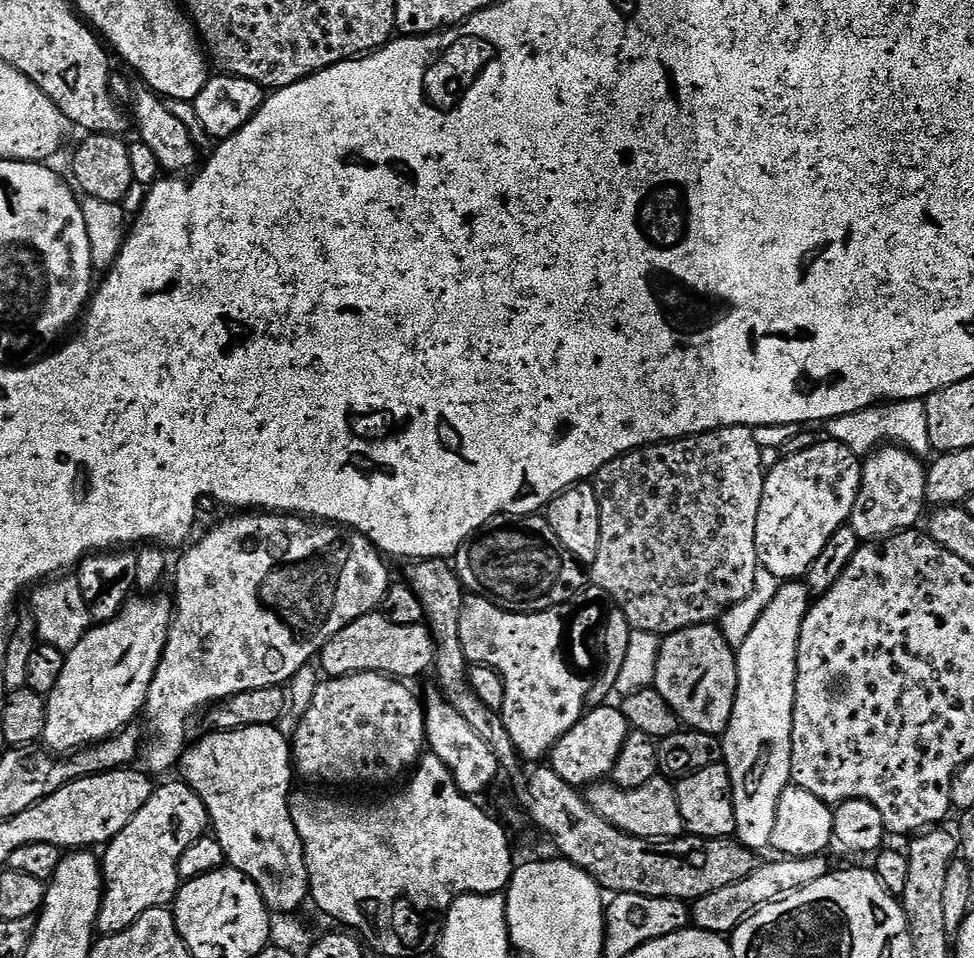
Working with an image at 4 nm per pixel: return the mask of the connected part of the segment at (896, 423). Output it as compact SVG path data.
M894 400L891 402L881 402L871 408L863 408L861 412L854 414L846 414L839 416L833 420L827 421L827 435L833 440L837 440L839 444L844 444L856 456L864 458L869 452L875 452L877 448L884 445L899 446L908 452L912 452L915 456L921 458L927 457L927 452L933 451L930 442L930 430L926 426L926 406L924 400Z

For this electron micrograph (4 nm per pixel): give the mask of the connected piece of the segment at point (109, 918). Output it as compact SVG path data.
M185 782L177 783L164 784L161 788L159 785L146 806L130 818L126 830L118 833L103 849L104 900L96 919L101 933L126 930L146 910L163 908L175 901L182 883L178 858L210 828L202 798Z

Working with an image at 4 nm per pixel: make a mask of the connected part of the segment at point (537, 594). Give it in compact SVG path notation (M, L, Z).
M501 514L487 522L470 539L461 544L454 557L454 567L461 585L471 595L481 596L505 608L508 612L544 612L547 608L560 608L567 600L572 600L586 584L586 572L580 561L575 560L558 542L558 534L550 530L543 515L509 516Z

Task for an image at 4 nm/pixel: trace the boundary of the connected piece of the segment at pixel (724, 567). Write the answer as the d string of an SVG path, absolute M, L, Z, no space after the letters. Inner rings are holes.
M726 426L713 432L699 432L696 436L681 436L679 440L665 440L636 448L614 458L594 477L594 487L598 494L598 510L602 518L602 534L598 542L598 558L590 566L590 580L597 584L637 632L652 632L661 638L690 626L711 624L719 621L724 611L746 598L754 590L754 574L760 567L756 553L756 531L758 530L758 510L762 502L762 490L766 475L765 453L754 440L753 429L746 426Z

